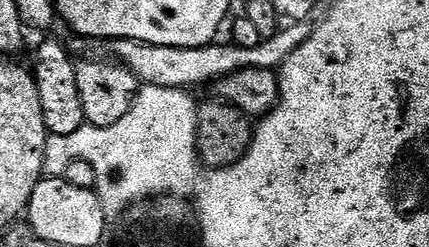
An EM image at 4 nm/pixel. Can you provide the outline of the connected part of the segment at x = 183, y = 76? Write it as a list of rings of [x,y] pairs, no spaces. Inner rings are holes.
[[[289,23],[278,28],[275,35],[261,40],[259,47],[240,49],[232,43],[214,43],[203,47],[163,47],[162,45],[145,45],[141,41],[122,41],[113,39],[108,42],[109,49],[122,65],[128,65],[145,85],[158,85],[168,89],[188,90],[189,85],[199,85],[203,81],[214,82],[228,73],[236,73],[239,69],[272,69],[280,70],[282,62],[303,43],[314,31],[309,23]]]

